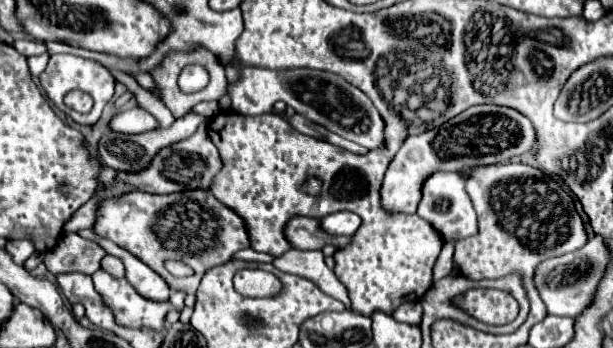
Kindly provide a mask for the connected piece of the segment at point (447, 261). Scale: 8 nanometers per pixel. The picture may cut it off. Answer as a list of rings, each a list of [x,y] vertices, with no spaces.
[[[455,239],[443,241],[441,255],[439,255],[439,259],[437,259],[437,263],[435,263],[435,269],[433,269],[435,281],[439,281],[441,277],[445,277],[447,273],[453,271],[453,251],[455,251]]]

